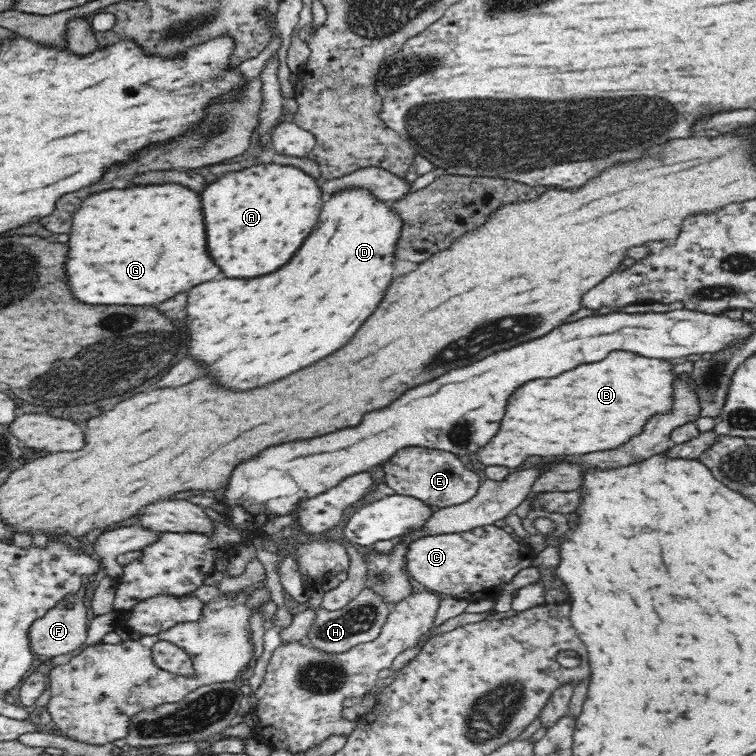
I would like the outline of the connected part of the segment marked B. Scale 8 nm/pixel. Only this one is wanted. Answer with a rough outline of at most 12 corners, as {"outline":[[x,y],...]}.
{"outline":[[612,351],[512,394],[484,466],[612,450],[672,410],[673,365]]}

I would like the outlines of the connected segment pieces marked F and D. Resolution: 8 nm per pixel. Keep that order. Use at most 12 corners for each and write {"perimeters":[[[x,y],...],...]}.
{"perimeters":[[[77,594],[31,624],[33,655],[85,647],[90,619]],[[344,189],[292,260],[188,292],[232,390],[306,368],[378,308],[402,218]]]}

